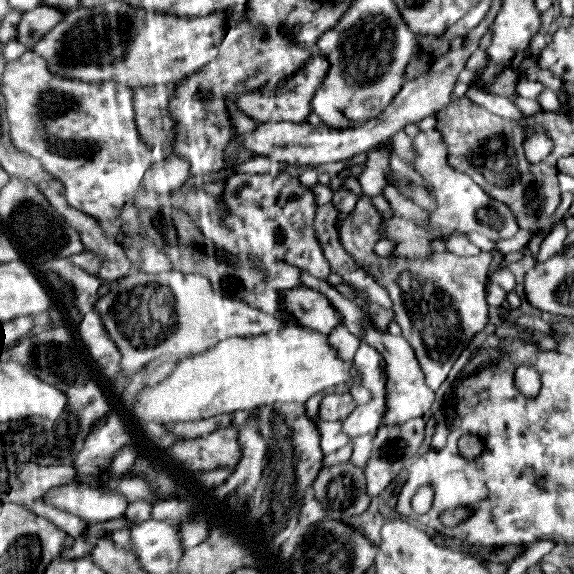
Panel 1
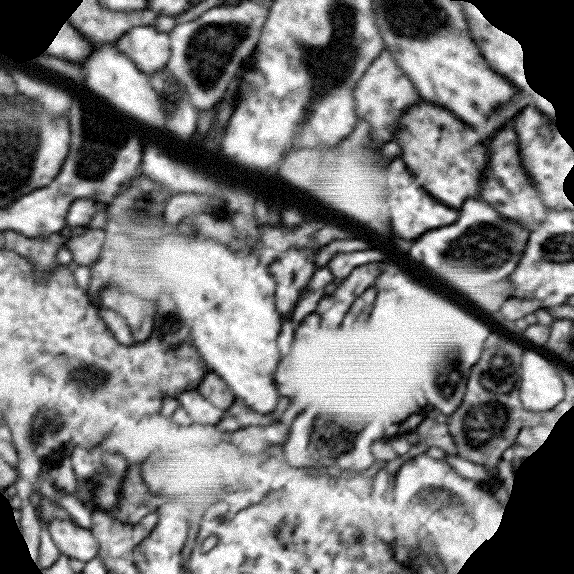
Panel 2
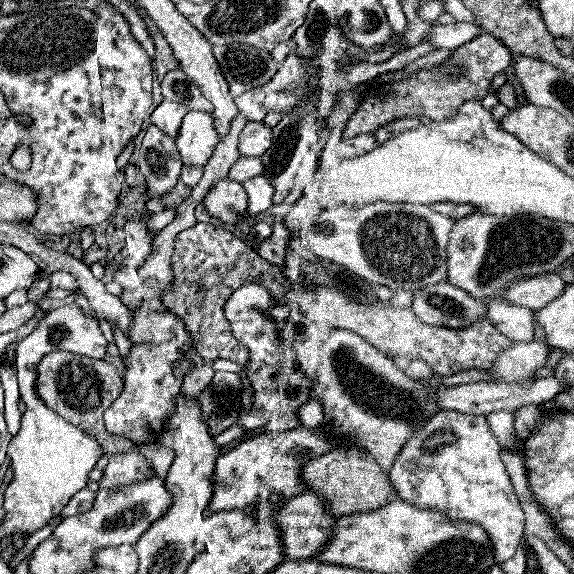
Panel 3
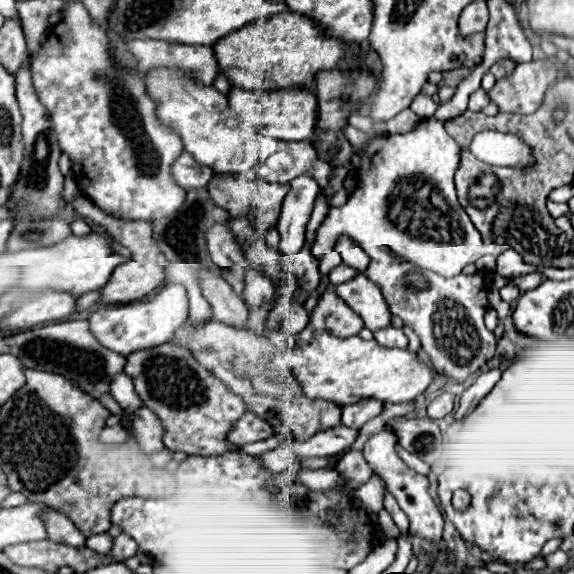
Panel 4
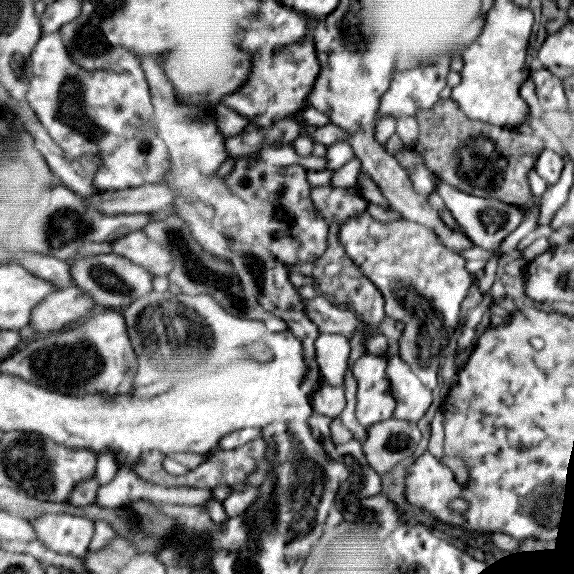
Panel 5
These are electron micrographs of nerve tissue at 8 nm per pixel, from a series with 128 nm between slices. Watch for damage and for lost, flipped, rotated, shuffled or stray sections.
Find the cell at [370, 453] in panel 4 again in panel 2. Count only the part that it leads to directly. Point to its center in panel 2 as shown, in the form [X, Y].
[157, 557]

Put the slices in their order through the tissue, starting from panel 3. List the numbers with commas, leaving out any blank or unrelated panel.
3, 5, 1, 2, 4

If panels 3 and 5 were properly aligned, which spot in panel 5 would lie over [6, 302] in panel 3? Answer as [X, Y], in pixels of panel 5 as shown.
[561, 235]

